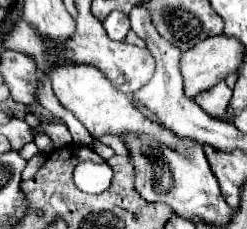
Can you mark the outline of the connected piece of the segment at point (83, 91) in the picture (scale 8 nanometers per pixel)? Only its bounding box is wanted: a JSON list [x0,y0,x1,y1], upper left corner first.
[48,64,178,144]

